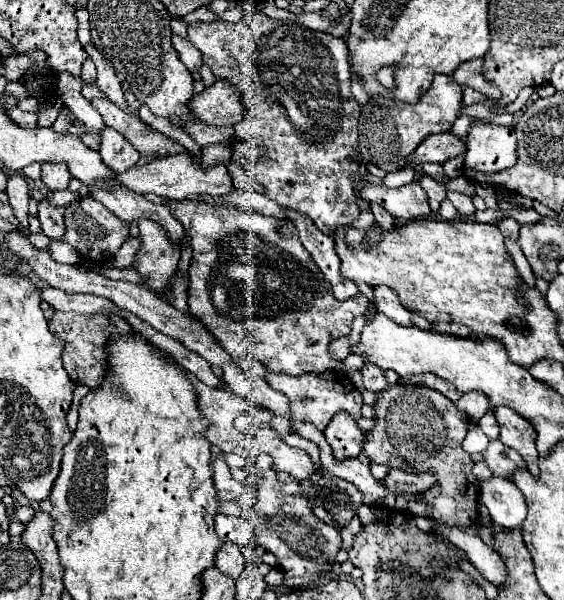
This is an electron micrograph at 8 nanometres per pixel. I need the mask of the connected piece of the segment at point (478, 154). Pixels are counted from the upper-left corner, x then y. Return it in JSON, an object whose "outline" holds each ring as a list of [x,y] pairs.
{"outline":[[[476,119],[470,125],[464,165],[474,171],[502,171],[518,159],[516,133],[512,127],[492,125]]]}

